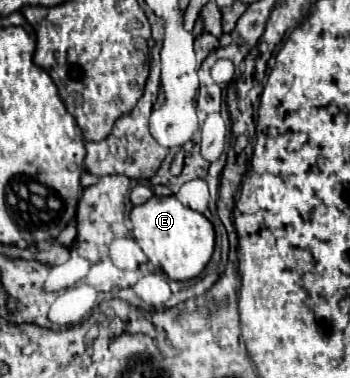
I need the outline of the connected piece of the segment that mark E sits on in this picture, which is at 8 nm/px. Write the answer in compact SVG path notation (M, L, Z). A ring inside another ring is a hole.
M154 195L146 203L136 205L130 211L130 221L136 243L142 247L146 257L168 275L168 279L188 281L198 277L214 253L212 223L202 213L184 207L174 195L170 197Z

